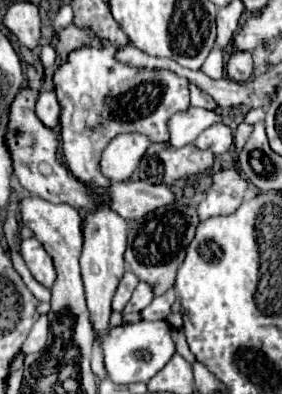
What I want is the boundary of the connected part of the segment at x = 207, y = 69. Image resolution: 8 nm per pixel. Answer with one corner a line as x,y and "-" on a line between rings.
217,48
211,50
211,54
207,56
205,64
203,64
203,72
207,76
211,76
213,80
219,80
223,78
223,60
221,60
221,52

